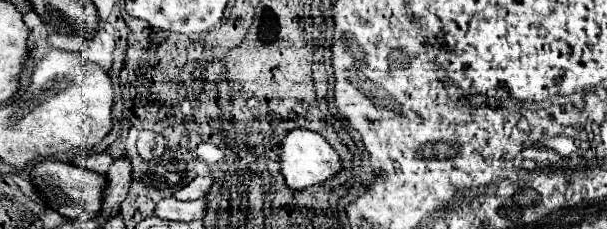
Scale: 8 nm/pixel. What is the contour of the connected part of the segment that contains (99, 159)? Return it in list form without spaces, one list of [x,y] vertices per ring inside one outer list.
[[[105,152],[101,154],[89,154],[89,156],[77,156],[77,158],[71,158],[71,162],[75,164],[81,164],[83,168],[89,168],[89,170],[95,170],[99,174],[105,174],[105,170],[111,166],[113,158]]]

